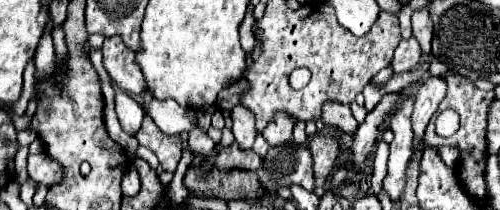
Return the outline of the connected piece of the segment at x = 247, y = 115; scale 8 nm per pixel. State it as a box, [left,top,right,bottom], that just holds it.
[231,106,259,148]

